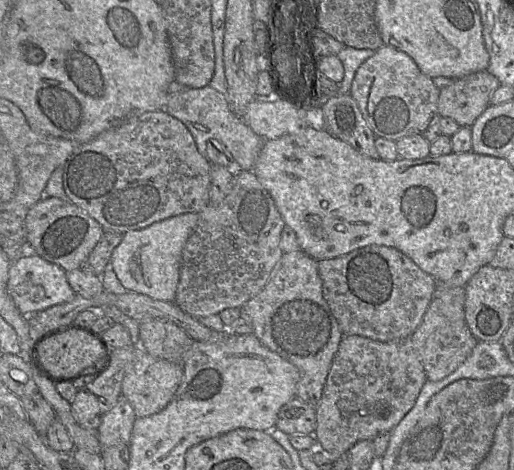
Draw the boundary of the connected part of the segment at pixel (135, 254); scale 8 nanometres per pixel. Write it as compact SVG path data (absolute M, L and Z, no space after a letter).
M197 213L180 214L146 228L124 233L122 241L113 250L110 261L110 266L121 284L128 291L173 303L179 284L182 251L197 225L198 218Z

